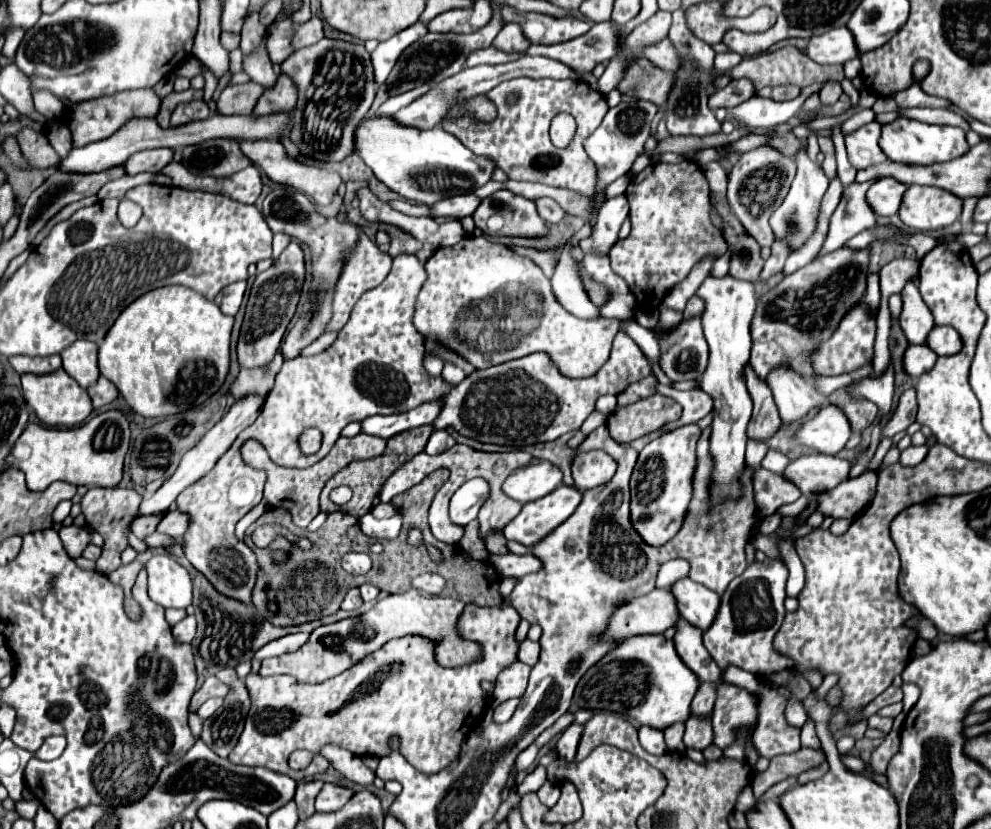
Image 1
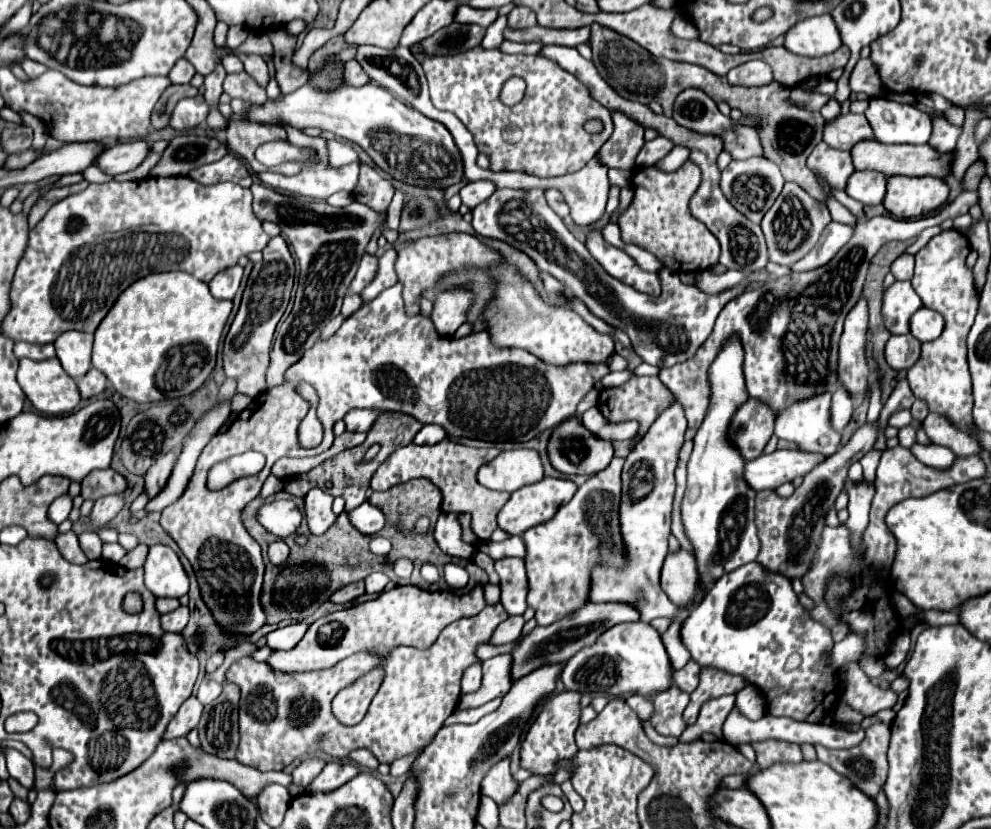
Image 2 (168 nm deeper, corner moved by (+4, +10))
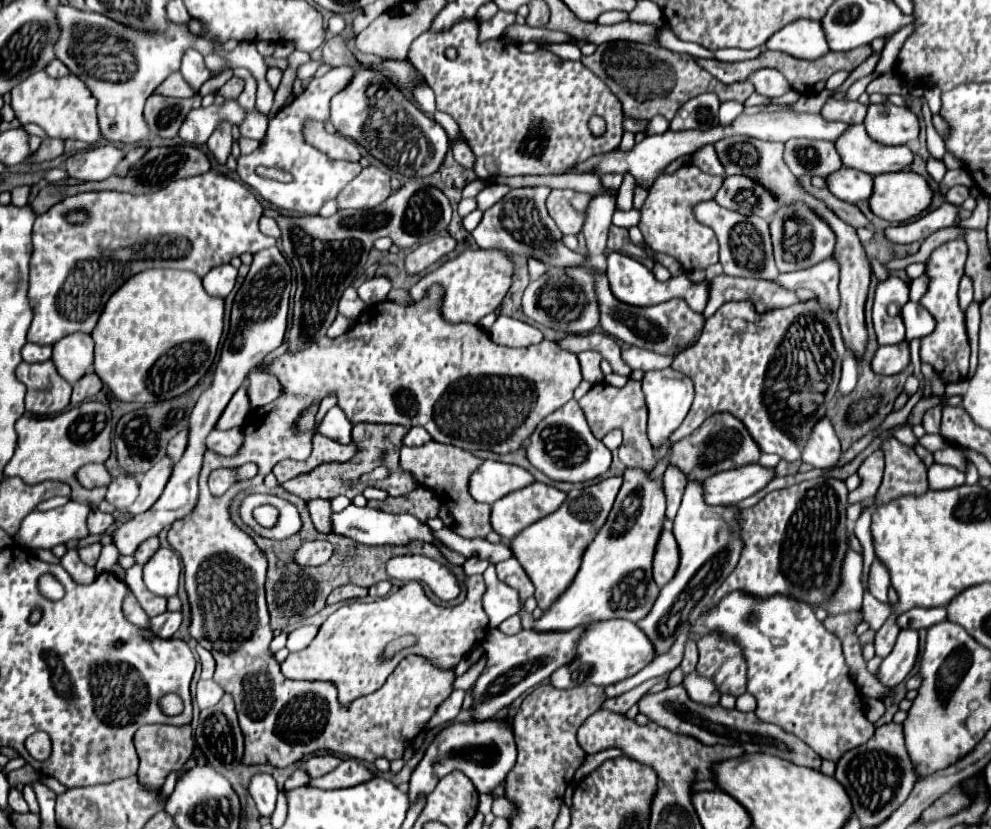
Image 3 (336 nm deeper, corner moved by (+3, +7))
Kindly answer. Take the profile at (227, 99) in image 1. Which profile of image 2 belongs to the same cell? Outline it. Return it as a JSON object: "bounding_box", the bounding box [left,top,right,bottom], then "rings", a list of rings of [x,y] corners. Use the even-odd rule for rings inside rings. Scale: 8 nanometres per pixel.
{"bounding_box":[224,73,266,105],"rings":[[[232,73],[224,79],[224,93],[228,93],[232,99],[244,99],[254,105],[266,103],[266,89],[262,89],[248,73]]]}

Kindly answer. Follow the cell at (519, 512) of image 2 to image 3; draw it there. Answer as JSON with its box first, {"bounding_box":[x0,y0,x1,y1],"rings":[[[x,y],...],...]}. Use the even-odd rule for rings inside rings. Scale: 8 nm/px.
{"bounding_box":[491,482,567,540],"rings":[[[533,482],[491,506],[491,526],[503,540],[511,540],[533,522],[553,514],[565,498],[567,494],[555,486]]]}

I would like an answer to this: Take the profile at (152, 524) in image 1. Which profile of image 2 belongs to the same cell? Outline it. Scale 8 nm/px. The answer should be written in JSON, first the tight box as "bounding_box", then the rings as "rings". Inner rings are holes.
{"bounding_box":[146,449,178,499],"rings":[[[172,449],[168,451],[168,455],[162,455],[146,473],[146,491],[148,491],[148,497],[154,499],[166,485],[170,473],[172,473],[172,467],[176,463],[176,457],[178,457],[178,449]]]}

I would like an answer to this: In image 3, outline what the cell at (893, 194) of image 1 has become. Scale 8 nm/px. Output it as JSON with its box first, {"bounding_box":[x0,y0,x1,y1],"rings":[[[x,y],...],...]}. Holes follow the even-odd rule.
{"bounding_box":[827,168,873,204],"rings":[[[841,168],[837,174],[831,174],[827,178],[829,190],[851,204],[867,202],[873,196],[873,176],[865,172],[857,172],[853,168]]]}

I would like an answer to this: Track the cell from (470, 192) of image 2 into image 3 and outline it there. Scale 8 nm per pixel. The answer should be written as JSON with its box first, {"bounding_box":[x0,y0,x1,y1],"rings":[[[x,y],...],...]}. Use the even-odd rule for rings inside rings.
{"bounding_box":[475,184,509,210],"rings":[[[489,184],[489,186],[485,186],[485,188],[475,196],[477,208],[479,208],[479,210],[491,208],[491,206],[493,206],[495,202],[499,202],[507,192],[509,192],[509,186],[505,186],[505,184]]]}

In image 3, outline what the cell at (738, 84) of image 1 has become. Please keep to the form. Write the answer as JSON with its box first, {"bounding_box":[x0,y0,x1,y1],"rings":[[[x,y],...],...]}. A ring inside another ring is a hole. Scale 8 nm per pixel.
{"bounding_box":[749,68,791,98],"rings":[[[761,68],[761,70],[753,72],[749,76],[749,82],[755,86],[757,94],[763,94],[769,98],[779,98],[791,90],[785,76],[773,68]]]}

